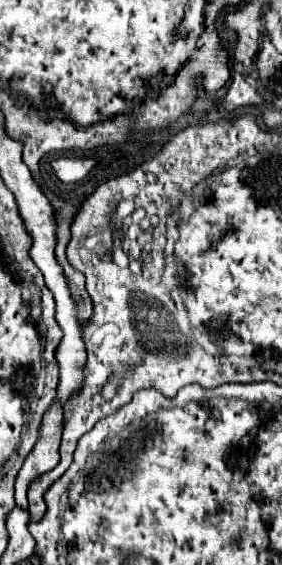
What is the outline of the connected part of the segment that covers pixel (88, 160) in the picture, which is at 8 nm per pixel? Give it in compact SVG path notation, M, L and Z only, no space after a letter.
M85 156L59 157L55 161L51 161L51 167L57 175L57 179L61 179L63 183L77 183L81 181L95 165L99 159Z

